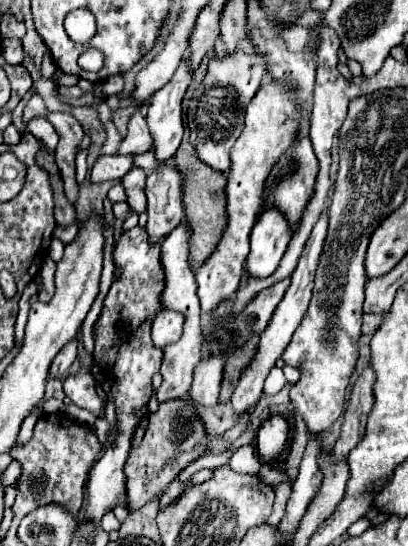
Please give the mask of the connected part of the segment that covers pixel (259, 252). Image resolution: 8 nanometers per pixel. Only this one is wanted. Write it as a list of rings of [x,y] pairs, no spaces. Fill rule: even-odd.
[[[276,209],[262,211],[250,233],[250,253],[244,265],[248,277],[270,277],[276,271],[282,255],[286,253],[290,239],[292,231],[282,213],[276,213]]]

